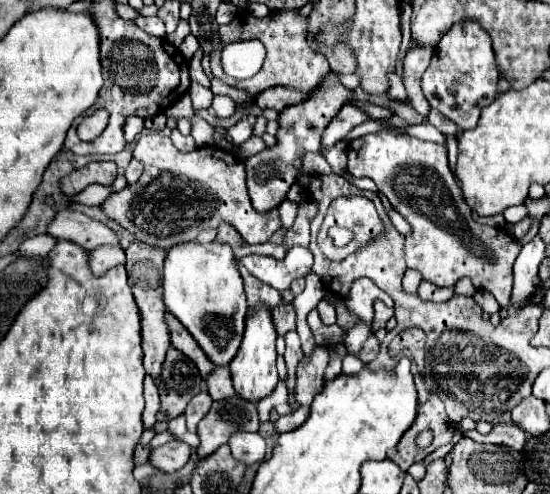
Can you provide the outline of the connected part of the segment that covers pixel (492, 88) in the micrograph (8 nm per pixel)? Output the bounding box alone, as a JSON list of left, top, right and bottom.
[422,19,500,129]

